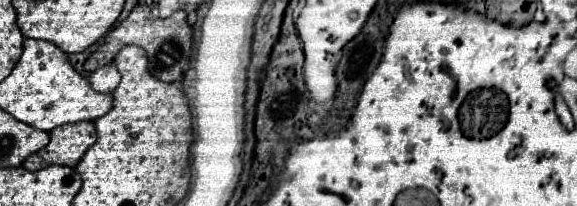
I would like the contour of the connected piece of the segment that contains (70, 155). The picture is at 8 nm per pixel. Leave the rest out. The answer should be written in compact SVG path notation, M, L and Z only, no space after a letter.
M91 121L57 127L51 131L51 143L41 151L37 151L35 155L27 157L23 167L27 171L39 171L53 163L75 167L95 141L97 131Z

